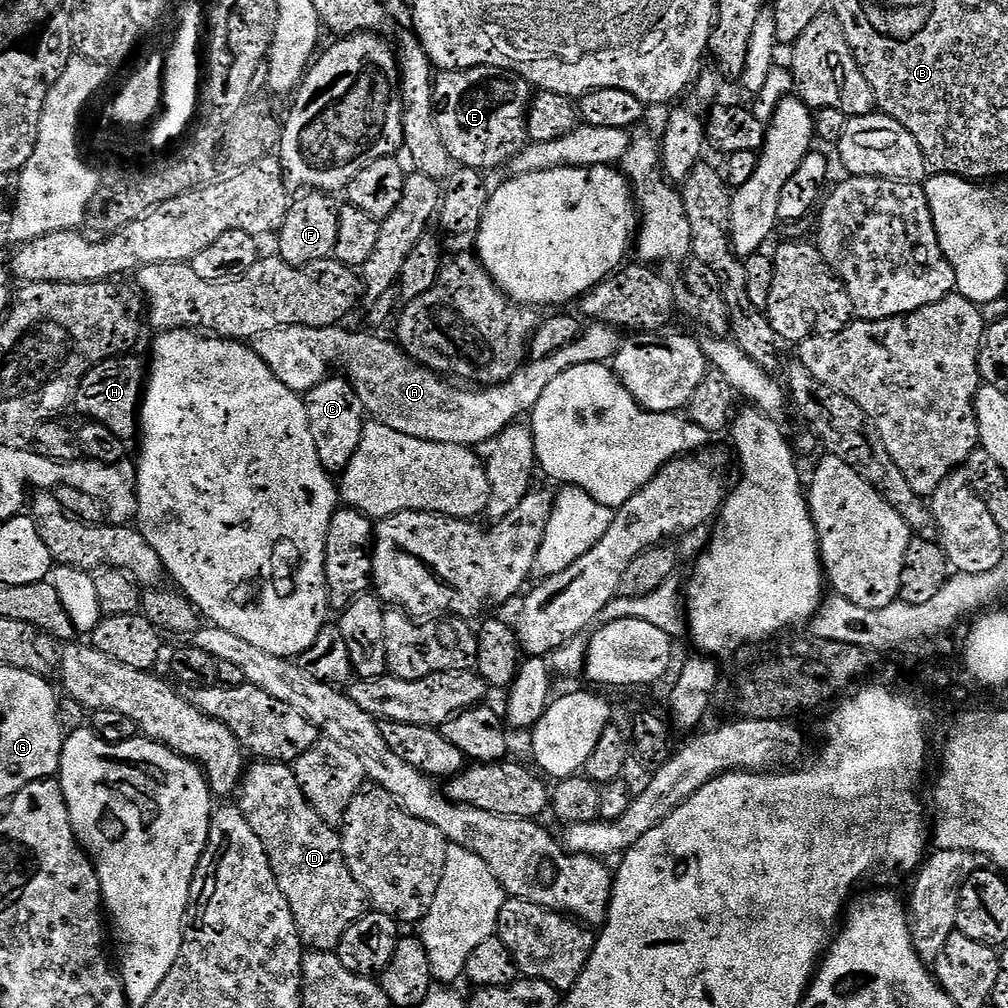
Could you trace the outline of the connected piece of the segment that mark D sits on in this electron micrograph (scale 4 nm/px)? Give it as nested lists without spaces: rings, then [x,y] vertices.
[[[275,762],[252,763],[247,765],[246,775],[243,777],[242,783],[238,789],[238,797],[240,796],[238,807],[240,809],[240,813],[248,818],[248,821],[250,822],[250,830],[254,830],[254,834],[258,834],[258,842],[262,842],[262,846],[266,850],[266,858],[274,870],[274,878],[282,890],[282,894],[286,898],[286,902],[294,914],[296,929],[300,935],[301,942],[304,943],[305,949],[314,952],[335,952],[336,947],[342,942],[342,934],[346,934],[346,930],[350,930],[350,926],[354,926],[354,922],[358,922],[358,918],[362,918],[364,913],[369,911],[370,905],[368,902],[368,896],[362,890],[362,886],[358,886],[358,882],[354,882],[354,878],[346,866],[344,855],[340,849],[339,831],[337,831],[333,825],[327,824],[322,818],[318,818],[318,814],[315,810],[308,805],[308,799],[304,797],[302,790],[298,786],[298,778],[296,777],[295,771],[293,771],[293,769],[286,764],[278,764]]]

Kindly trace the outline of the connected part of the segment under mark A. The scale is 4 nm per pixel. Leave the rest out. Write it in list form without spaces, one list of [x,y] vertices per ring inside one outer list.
[[[592,322],[581,331],[577,340],[570,342],[570,346],[564,346],[562,350],[558,350],[558,354],[550,354],[550,358],[529,359],[505,384],[461,386],[445,378],[441,373],[431,372],[430,369],[417,364],[391,339],[383,340],[380,334],[363,331],[347,332],[344,326],[331,328],[290,326],[278,330],[266,330],[266,334],[256,337],[254,351],[258,354],[258,358],[262,358],[262,362],[266,362],[266,366],[272,371],[274,378],[282,382],[282,386],[301,394],[308,393],[311,388],[327,380],[330,373],[338,369],[336,367],[344,368],[343,375],[352,383],[352,388],[364,404],[365,413],[373,421],[390,426],[390,430],[398,430],[398,434],[410,434],[410,438],[422,438],[426,442],[457,444],[463,448],[481,446],[507,427],[515,425],[521,419],[519,416],[527,417],[538,402],[538,398],[542,398],[546,386],[550,386],[550,382],[558,378],[558,374],[566,374],[566,370],[574,366],[608,364],[615,361],[622,343],[621,333],[617,329],[611,328],[609,324]]]

